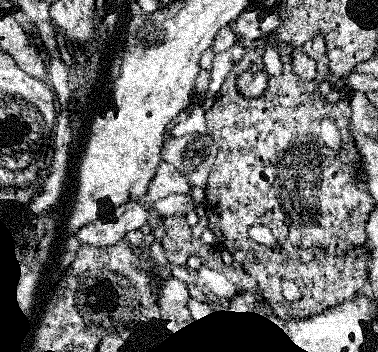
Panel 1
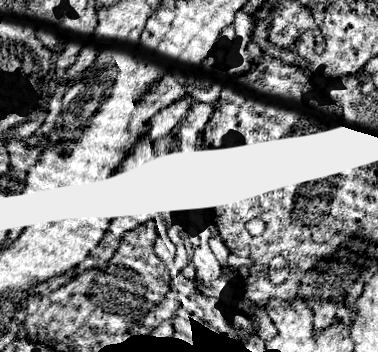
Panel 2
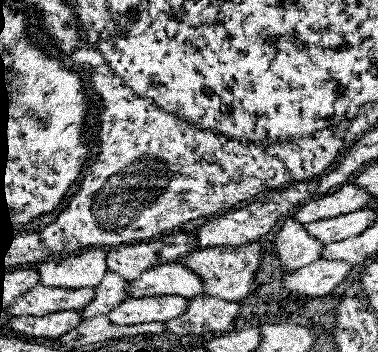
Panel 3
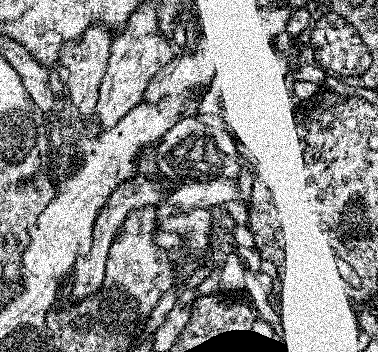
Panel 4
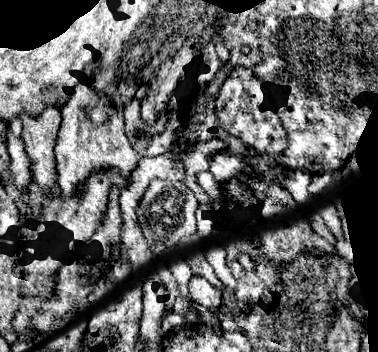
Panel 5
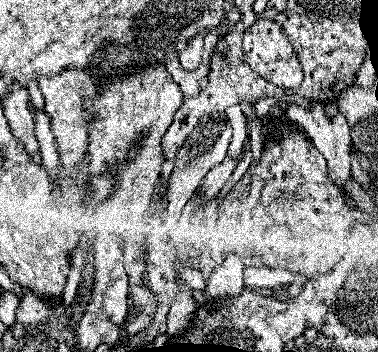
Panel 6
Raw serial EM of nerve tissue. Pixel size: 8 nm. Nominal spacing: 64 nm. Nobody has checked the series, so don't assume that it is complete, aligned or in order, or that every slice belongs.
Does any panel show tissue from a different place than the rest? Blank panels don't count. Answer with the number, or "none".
3

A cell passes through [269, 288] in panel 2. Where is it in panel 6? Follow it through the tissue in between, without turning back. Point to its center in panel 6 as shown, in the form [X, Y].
[292, 179]

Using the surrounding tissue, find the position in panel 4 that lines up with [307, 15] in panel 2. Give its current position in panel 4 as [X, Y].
[354, 33]

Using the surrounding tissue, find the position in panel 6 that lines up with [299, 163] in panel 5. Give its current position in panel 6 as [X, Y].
[314, 90]

